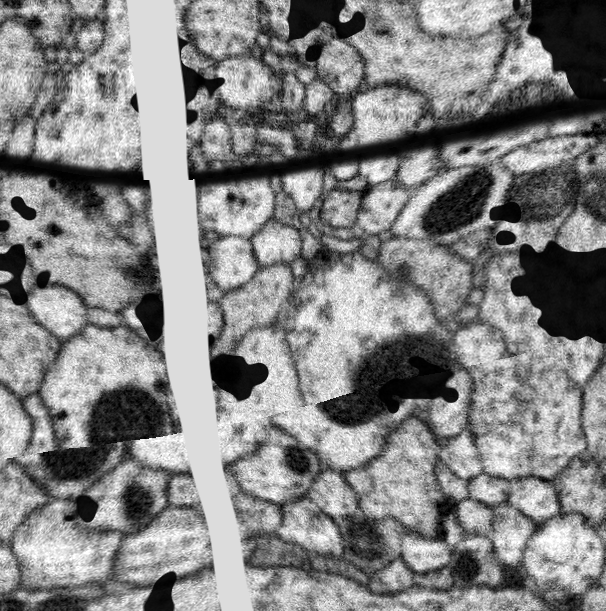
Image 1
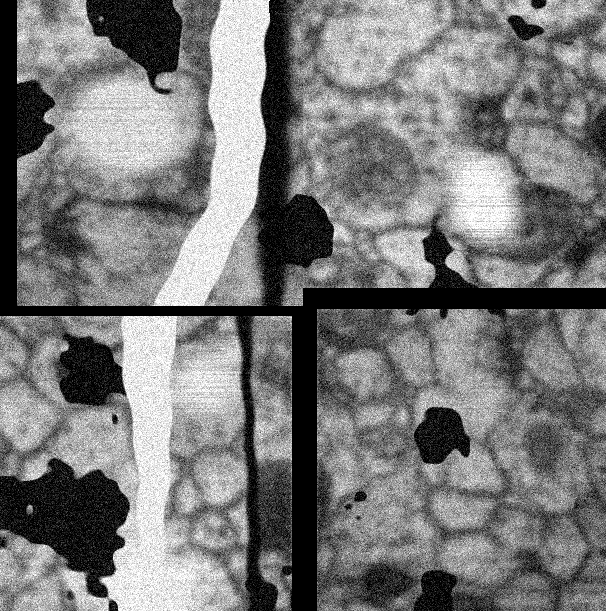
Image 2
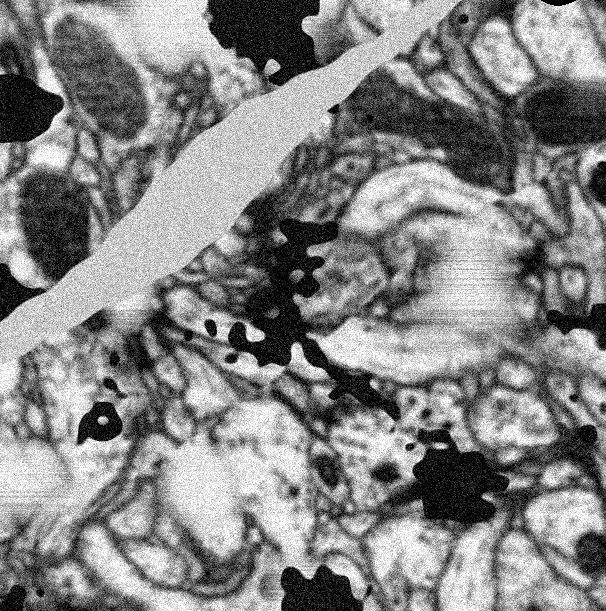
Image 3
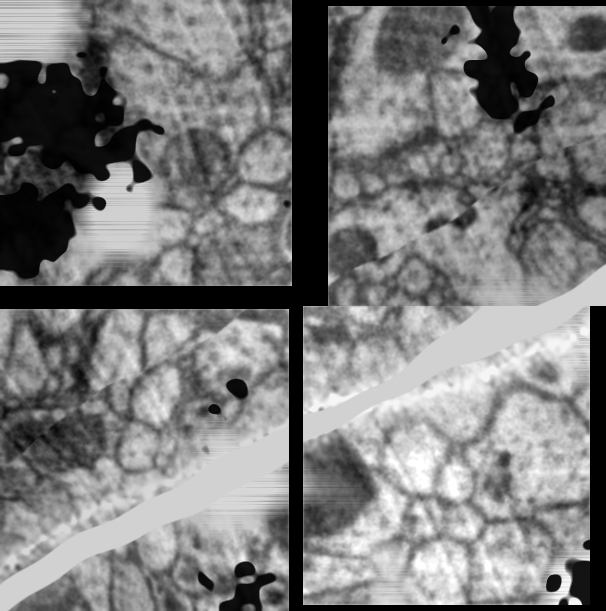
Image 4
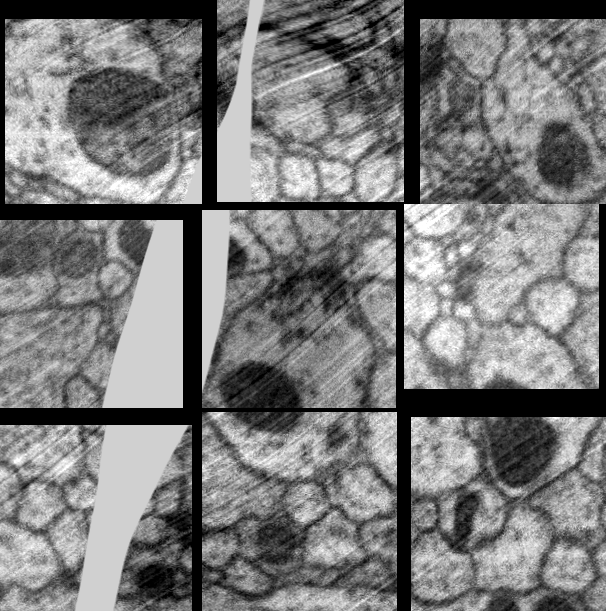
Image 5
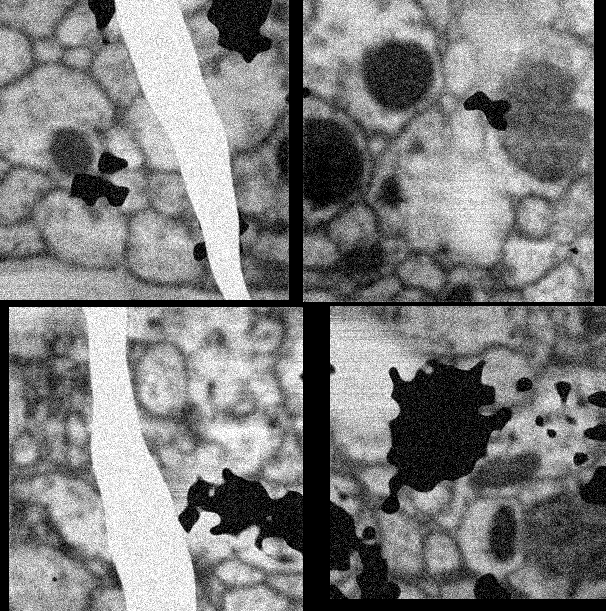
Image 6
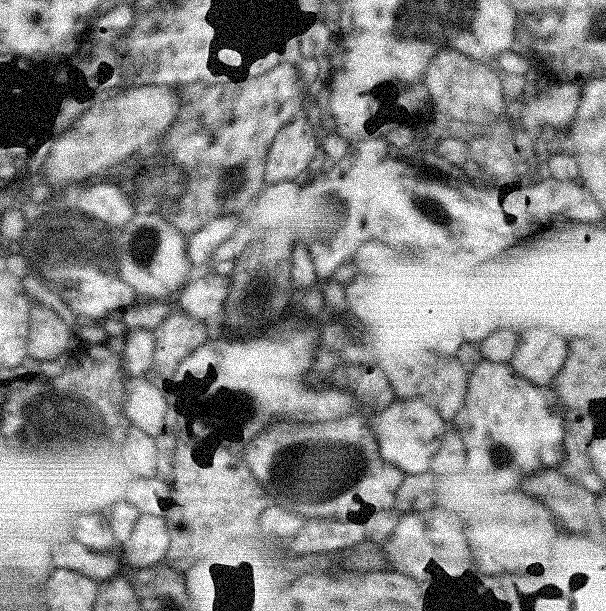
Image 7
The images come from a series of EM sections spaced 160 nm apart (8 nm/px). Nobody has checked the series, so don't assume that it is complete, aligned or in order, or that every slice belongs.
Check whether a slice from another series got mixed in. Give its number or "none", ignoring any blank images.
3

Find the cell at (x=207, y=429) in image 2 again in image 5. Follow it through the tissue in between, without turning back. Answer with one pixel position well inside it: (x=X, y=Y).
(x=381, y=305)

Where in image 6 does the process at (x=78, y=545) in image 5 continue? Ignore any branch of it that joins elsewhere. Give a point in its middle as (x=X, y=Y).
(x=522, y=262)

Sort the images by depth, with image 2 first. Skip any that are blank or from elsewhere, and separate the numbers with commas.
2, 4, 7, 6, 1, 5

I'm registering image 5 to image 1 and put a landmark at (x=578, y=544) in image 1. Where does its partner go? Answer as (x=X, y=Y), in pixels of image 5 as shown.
(x=2, y=560)

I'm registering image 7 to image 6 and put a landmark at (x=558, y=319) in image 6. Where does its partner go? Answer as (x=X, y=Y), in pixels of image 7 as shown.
(x=86, y=41)

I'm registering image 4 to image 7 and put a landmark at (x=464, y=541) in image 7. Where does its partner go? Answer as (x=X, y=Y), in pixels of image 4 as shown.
(x=466, y=568)

